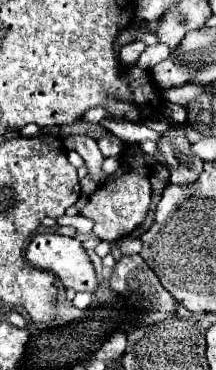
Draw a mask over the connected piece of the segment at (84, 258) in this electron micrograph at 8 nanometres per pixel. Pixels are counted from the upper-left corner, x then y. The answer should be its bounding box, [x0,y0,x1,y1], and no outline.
[26,233,98,293]

